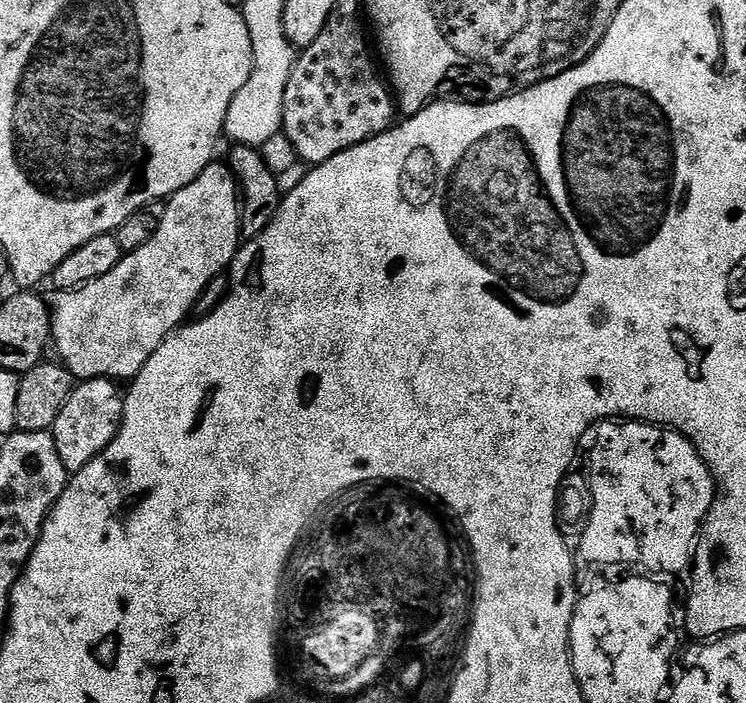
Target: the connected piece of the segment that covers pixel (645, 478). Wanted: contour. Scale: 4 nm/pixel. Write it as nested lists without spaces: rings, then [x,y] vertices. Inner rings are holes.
[[[643,420],[604,422],[595,429],[595,432],[596,445],[593,446],[592,456],[587,457],[586,463],[592,466],[598,502],[596,503],[596,516],[592,516],[592,528],[588,528],[588,536],[584,540],[584,556],[588,556],[588,560],[606,558],[616,560],[616,556],[628,556],[628,560],[636,560],[636,556],[648,556],[648,552],[652,552],[652,556],[668,556],[668,560],[672,560],[672,552],[676,552],[676,548],[680,548],[680,564],[684,564],[684,548],[694,548],[700,535],[702,521],[712,509],[713,502],[716,501],[716,483],[708,473],[708,465],[700,457],[700,451],[681,432],[674,432],[667,426],[649,424]],[[624,516],[628,516],[628,520],[632,520],[632,524],[608,524],[608,520],[624,520]],[[624,528],[628,528],[628,532],[632,532],[632,536],[624,536]]]

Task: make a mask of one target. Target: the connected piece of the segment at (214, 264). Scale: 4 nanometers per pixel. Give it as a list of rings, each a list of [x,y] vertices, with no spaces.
[[[210,163],[206,170],[202,170],[202,174],[198,174],[198,178],[194,178],[194,182],[190,182],[190,186],[182,186],[182,190],[168,197],[162,222],[146,246],[121,255],[118,266],[114,266],[110,274],[102,274],[102,278],[84,284],[81,288],[61,291],[57,295],[60,297],[51,301],[51,343],[54,352],[56,348],[60,355],[57,356],[59,363],[77,381],[94,378],[131,381],[142,370],[142,366],[150,362],[154,350],[162,346],[165,338],[189,319],[188,311],[199,305],[208,284],[231,265],[241,243],[242,197],[236,178],[227,163]]]

